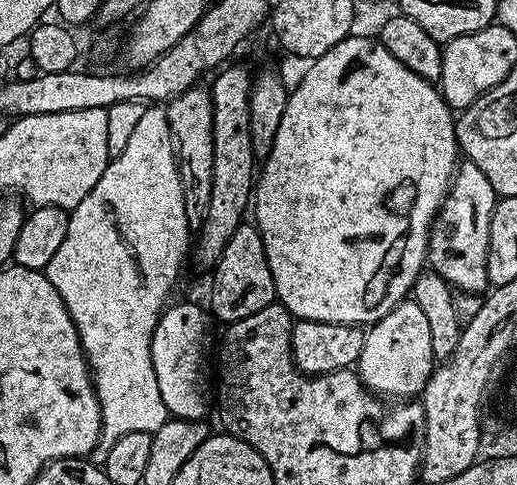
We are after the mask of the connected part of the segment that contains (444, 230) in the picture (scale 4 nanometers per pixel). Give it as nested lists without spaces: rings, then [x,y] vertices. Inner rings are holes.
[[[463,160],[430,227],[430,246],[426,248],[429,268],[455,290],[482,295],[491,288],[488,247],[495,200],[496,194],[492,183],[488,183],[488,175],[484,175],[476,163]]]

